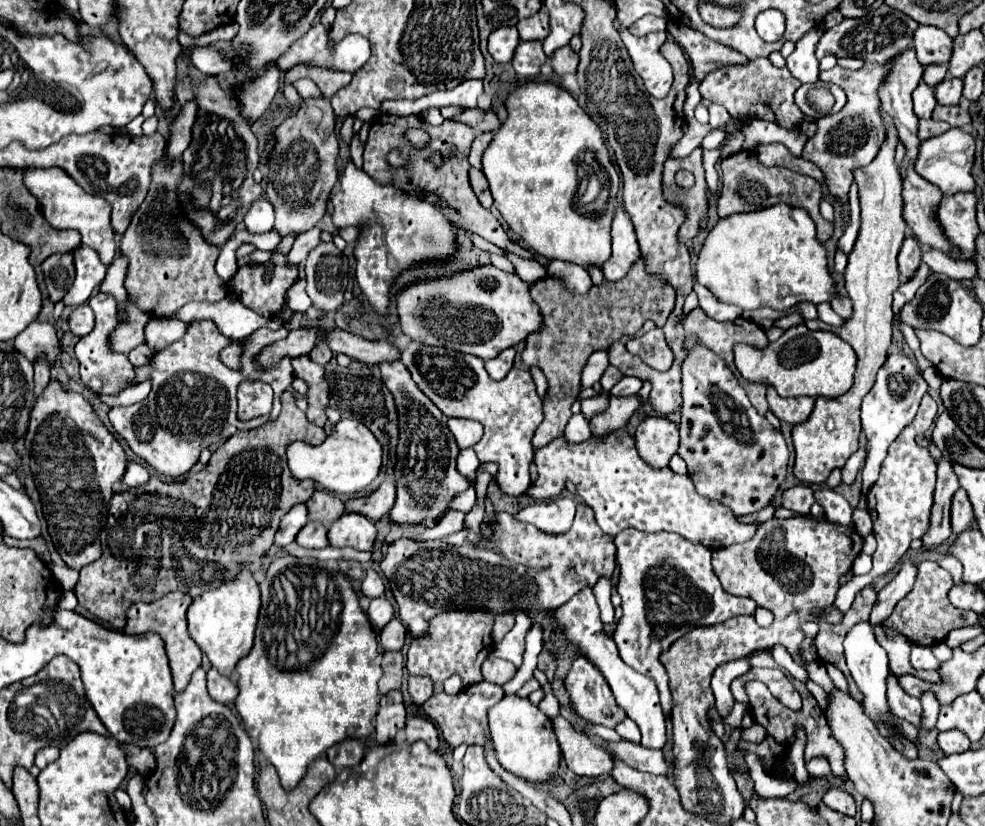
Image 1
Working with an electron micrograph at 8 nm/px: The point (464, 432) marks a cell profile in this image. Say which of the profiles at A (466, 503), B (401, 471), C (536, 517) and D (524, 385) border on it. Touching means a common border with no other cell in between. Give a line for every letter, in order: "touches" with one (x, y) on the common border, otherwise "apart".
A: apart
B: touches (452, 434)
C: apart
D: touches (473, 420)

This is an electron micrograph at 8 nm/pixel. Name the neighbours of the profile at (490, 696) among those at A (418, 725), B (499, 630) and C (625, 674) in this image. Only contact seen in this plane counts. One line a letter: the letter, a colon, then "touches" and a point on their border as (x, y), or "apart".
A: touches (434, 724)
B: apart
C: apart

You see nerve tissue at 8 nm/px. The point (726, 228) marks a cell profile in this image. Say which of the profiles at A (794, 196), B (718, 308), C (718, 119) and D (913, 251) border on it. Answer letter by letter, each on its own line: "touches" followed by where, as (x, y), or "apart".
A: touches (785, 204)
B: touches (716, 298)
C: apart
D: apart

